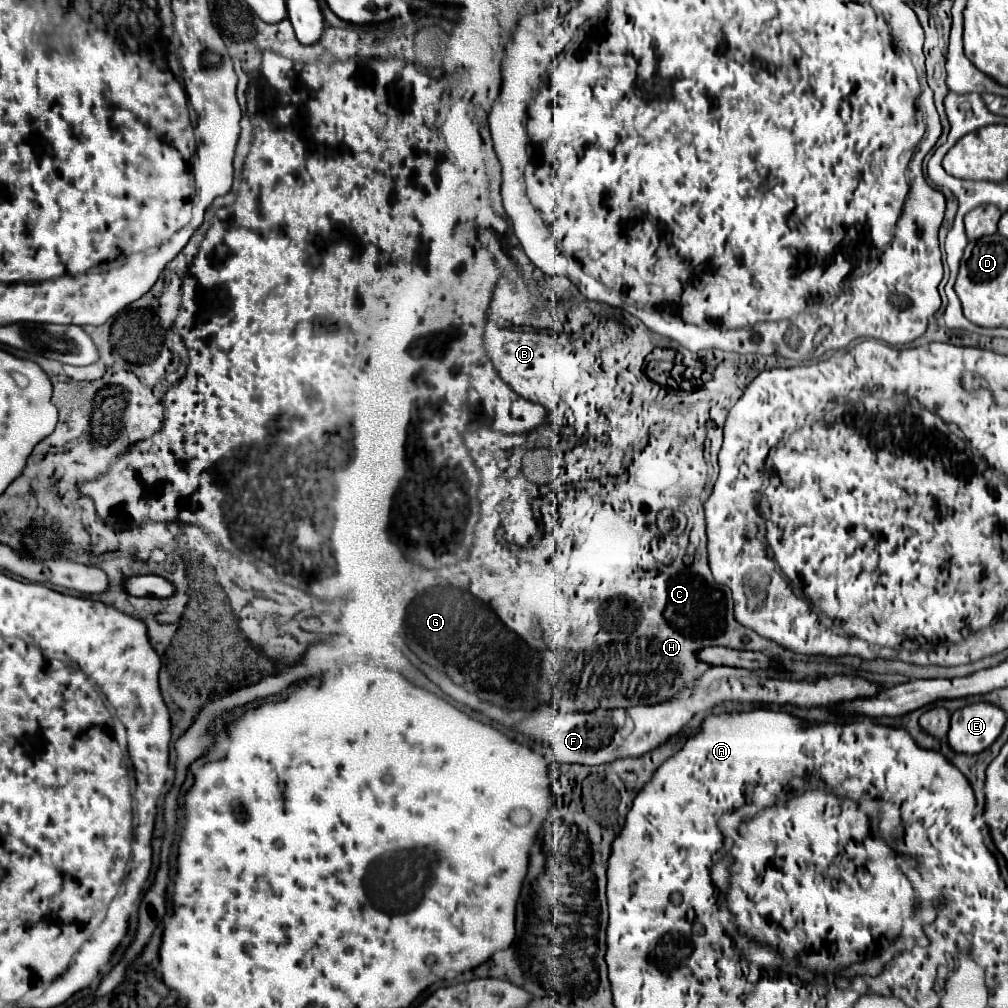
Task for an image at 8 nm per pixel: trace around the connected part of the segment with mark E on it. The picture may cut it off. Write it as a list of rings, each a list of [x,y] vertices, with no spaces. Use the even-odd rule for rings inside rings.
[[[978,702],[956,710],[950,718],[948,746],[958,754],[978,754],[986,750],[1006,724],[1004,710]]]

